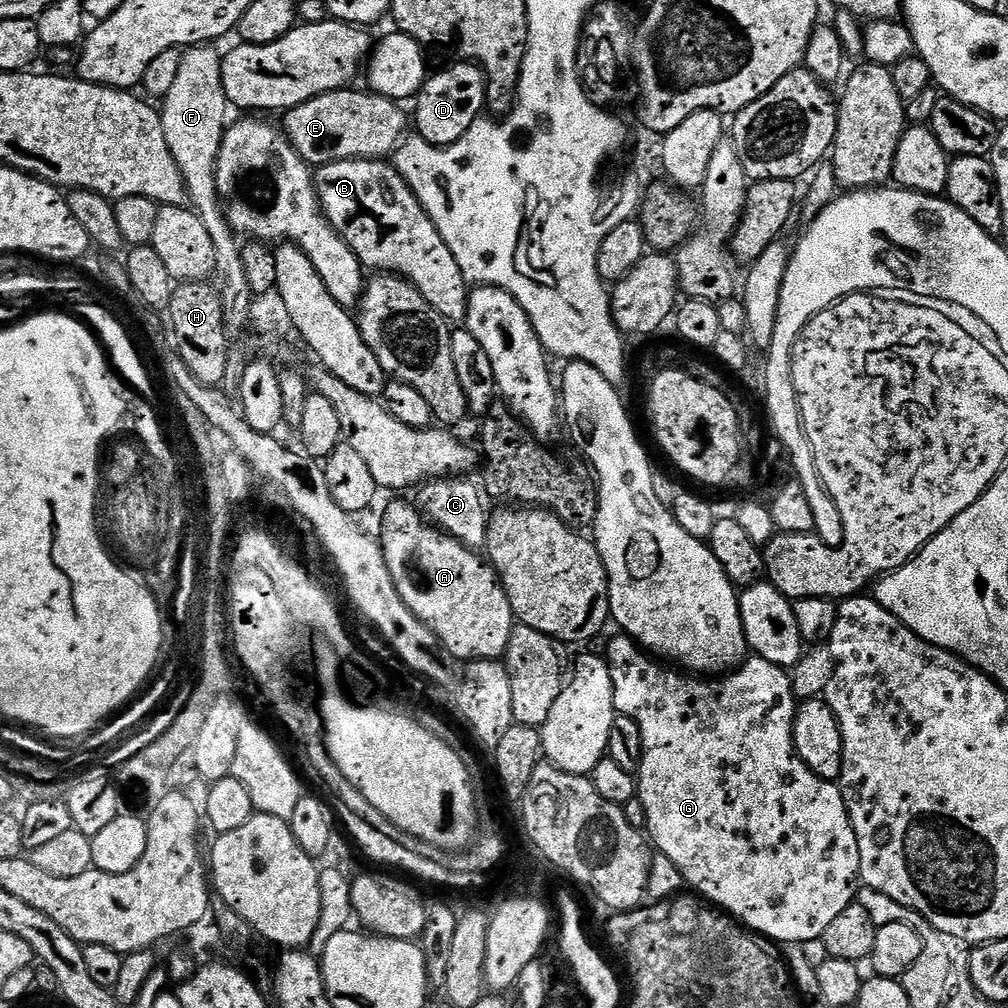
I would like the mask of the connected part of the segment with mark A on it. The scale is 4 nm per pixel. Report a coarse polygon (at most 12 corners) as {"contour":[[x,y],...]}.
{"contour":[[396,500],[378,541],[401,601],[460,662],[508,651],[491,564]]}

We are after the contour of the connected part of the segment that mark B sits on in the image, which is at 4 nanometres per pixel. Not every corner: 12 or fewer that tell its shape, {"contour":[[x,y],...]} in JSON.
{"contour":[[335,160],[324,217],[365,269],[463,321],[469,285],[391,163]]}

